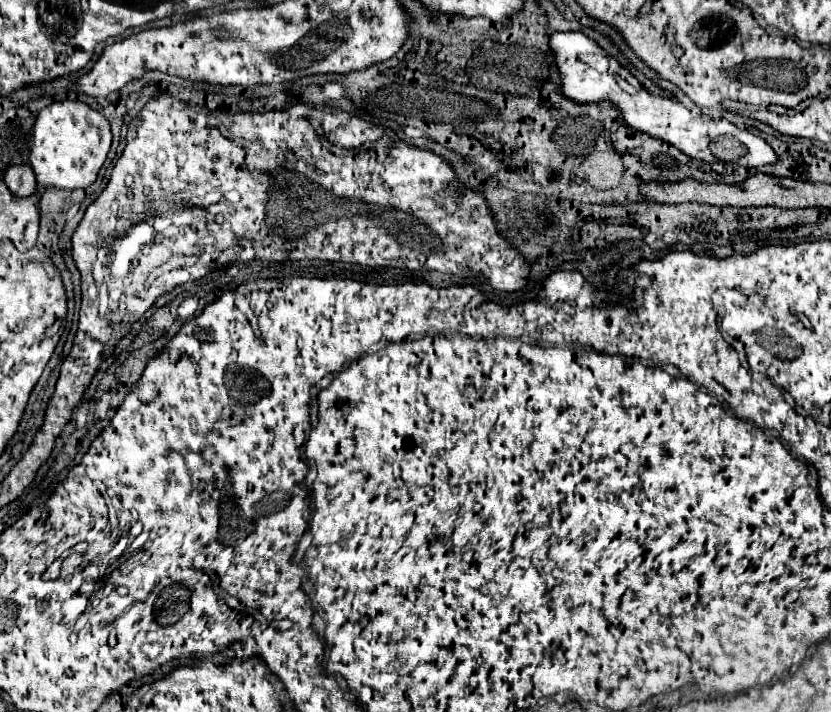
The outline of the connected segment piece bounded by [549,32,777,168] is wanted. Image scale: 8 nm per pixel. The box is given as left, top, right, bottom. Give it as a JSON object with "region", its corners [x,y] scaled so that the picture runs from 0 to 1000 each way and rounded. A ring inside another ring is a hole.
{"region":[[[699,45],[661,48],[661,70],[665,73],[668,96],[673,101],[673,129],[692,146],[735,143],[745,154],[745,169],[757,183],[783,188],[786,194],[805,199],[822,216],[846,228],[887,228],[906,236],[935,228],[935,216],[928,205],[901,183],[889,183],[875,169],[860,171],[848,160],[832,160],[812,140],[783,135],[764,107],[759,107],[742,84],[730,81],[730,76]]]}

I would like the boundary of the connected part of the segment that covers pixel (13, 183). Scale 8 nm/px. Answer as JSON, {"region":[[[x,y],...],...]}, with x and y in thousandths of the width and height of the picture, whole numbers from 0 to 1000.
{"region":[[[13,233],[4,253],[18,278],[30,278],[42,270],[42,247],[32,233]]]}

